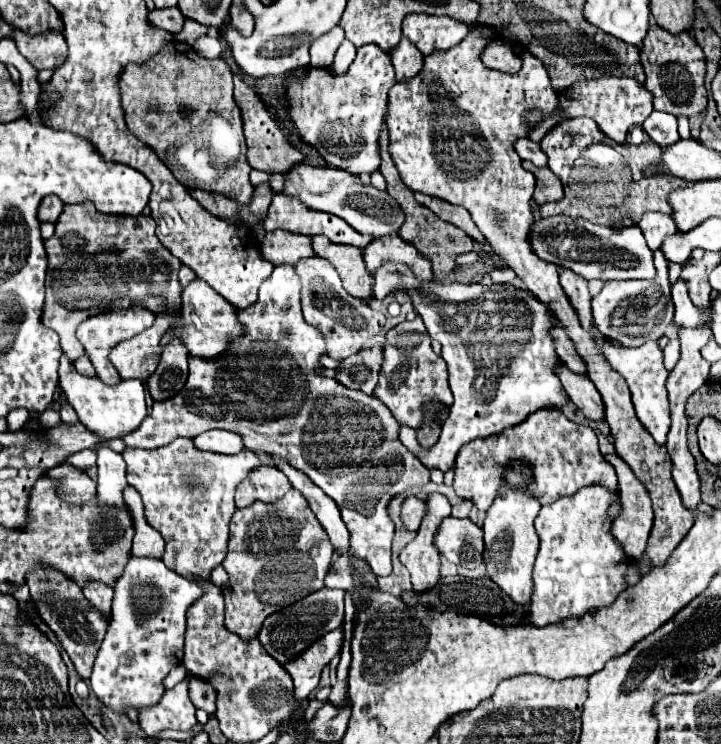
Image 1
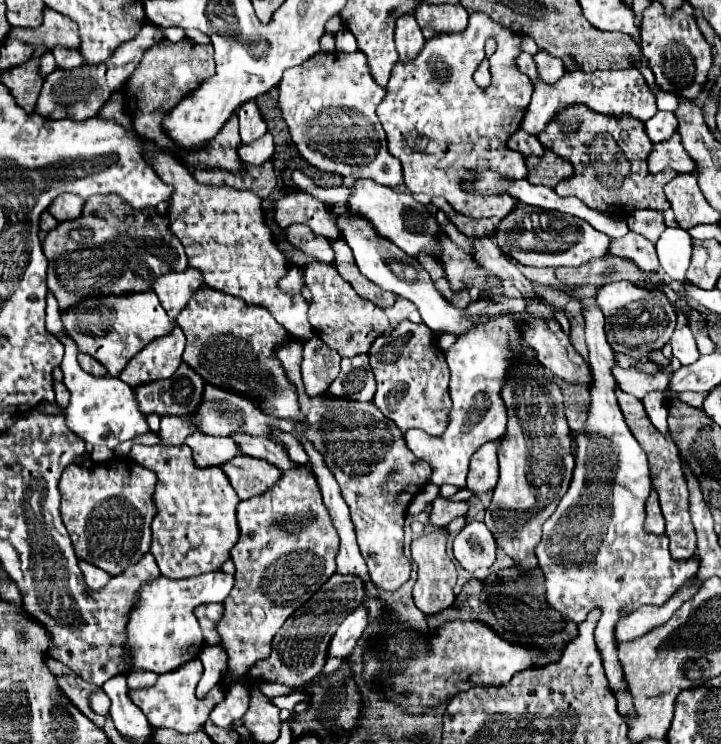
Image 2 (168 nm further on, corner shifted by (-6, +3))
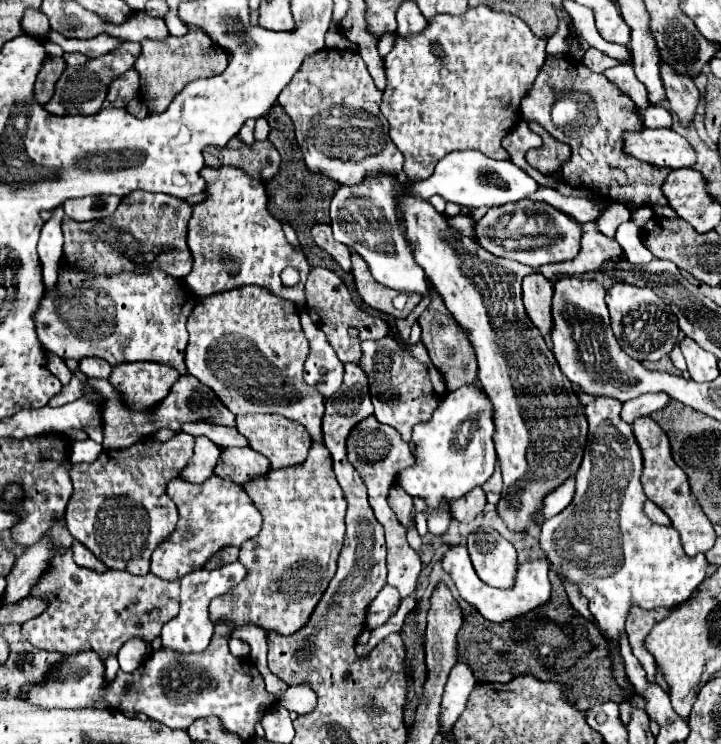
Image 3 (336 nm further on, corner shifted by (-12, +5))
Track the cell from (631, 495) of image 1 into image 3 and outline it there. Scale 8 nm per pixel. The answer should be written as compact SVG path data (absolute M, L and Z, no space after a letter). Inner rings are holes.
M646 500L646 504L644 504L644 514L646 514L654 524L670 526L670 518L668 518L652 500Z

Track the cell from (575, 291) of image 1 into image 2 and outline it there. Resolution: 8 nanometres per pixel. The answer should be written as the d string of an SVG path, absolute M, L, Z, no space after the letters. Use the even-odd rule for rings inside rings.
M584 300L582 316L586 322L586 344L590 350L588 362L592 368L592 406L588 426L576 438L576 468L568 492L560 500L556 512L542 526L542 540L536 546L540 570L546 578L546 600L554 602L554 610L574 620L586 620L592 608L602 608L594 631L594 639L602 652L604 672L610 688L616 690L618 712L632 716L632 698L624 686L614 638L618 610L634 612L644 604L664 604L688 578L698 572L698 560L674 560L668 550L666 536L644 532L644 502L652 490L648 460L640 444L634 440L624 416L618 408L612 376L614 350L606 342L602 310L594 300Z

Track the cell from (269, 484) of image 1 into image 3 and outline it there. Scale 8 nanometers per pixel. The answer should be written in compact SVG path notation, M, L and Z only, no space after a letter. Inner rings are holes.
M226 448L220 454L214 474L220 478L230 478L232 482L242 486L250 478L266 474L268 470L270 470L268 458L254 452L252 448Z

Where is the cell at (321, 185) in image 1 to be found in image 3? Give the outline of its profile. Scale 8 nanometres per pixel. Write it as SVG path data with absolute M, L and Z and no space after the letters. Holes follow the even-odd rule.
M406 196L400 200L400 210L404 214L406 238L414 250L418 266L424 270L428 284L440 294L440 298L444 298L444 306L448 306L454 320L468 332L468 340L472 340L472 348L478 358L478 382L488 400L492 400L492 420L496 424L492 438L504 478L502 500L496 510L510 530L524 532L530 524L534 524L532 514L542 506L542 498L560 486L568 476L578 472L588 436L584 408L574 394L570 380L560 372L552 350L544 342L544 336L534 324L530 324L522 304L522 278L534 272L534 268L516 264L514 260L500 260L498 256L482 250L472 238L460 236L454 228L450 228L446 218L426 200Z

